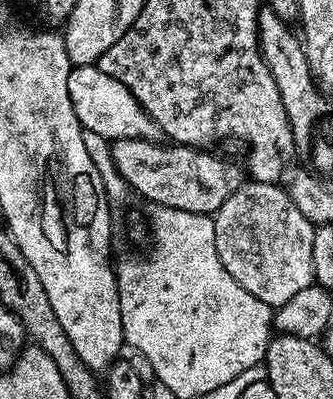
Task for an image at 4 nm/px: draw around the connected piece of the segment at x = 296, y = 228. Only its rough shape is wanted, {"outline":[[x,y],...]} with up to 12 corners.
{"outline":[[277,183],[213,215],[216,252],[272,308],[315,285],[314,223]]}

